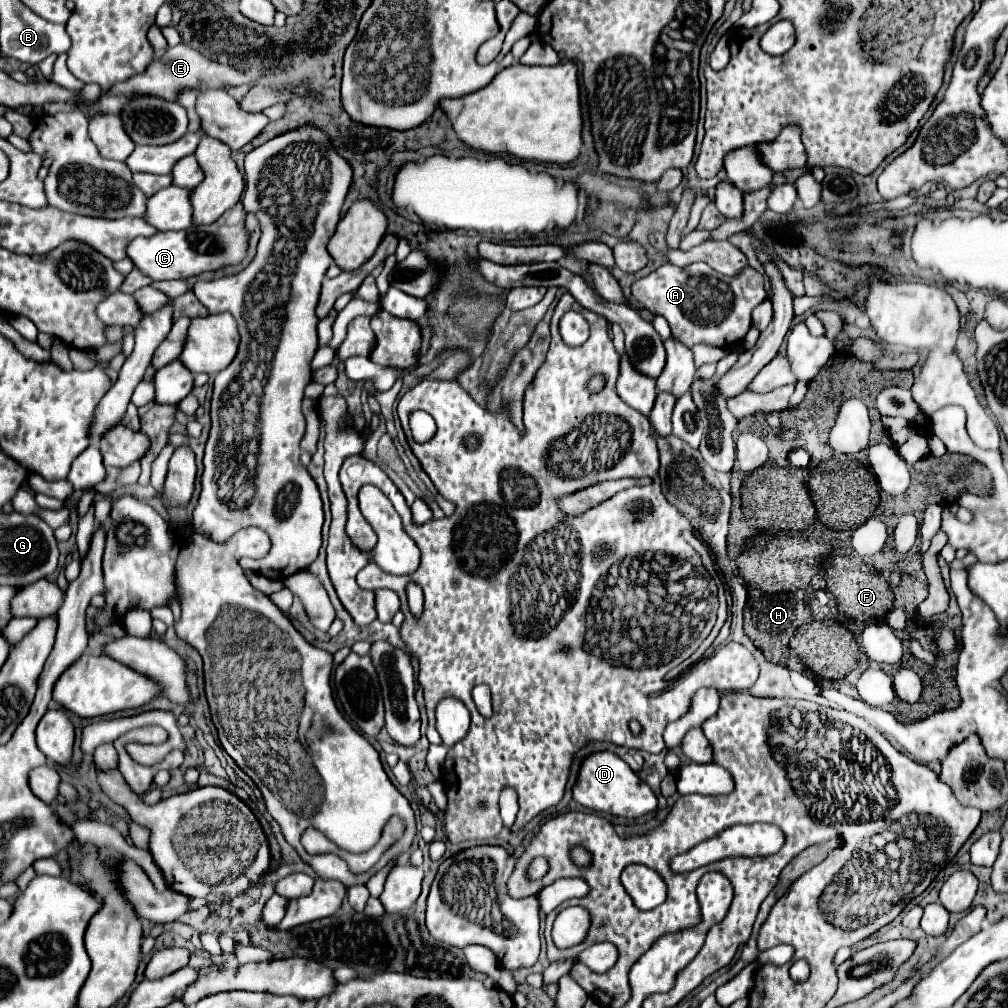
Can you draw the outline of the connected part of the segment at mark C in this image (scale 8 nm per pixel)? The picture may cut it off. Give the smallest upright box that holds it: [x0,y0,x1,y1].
[127,202,249,280]

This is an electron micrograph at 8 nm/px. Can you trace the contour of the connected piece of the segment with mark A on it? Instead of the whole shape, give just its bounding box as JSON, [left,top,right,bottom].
[631,262,767,348]

